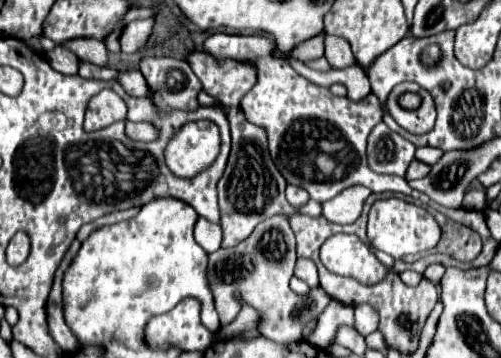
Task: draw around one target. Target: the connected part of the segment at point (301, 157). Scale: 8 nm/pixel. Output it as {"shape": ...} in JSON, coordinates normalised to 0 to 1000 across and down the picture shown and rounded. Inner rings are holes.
{"shape":[[[441,89],[415,103],[405,120],[405,142],[433,168],[465,165],[477,176],[501,176],[513,193],[513,232],[489,265],[489,277],[481,282],[481,299],[485,299],[489,327],[501,344],[533,360],[541,444],[553,461],[553,472],[565,483],[573,511],[609,528],[617,539],[617,550],[625,561],[637,561],[637,567],[665,556],[673,539],[681,539],[685,528],[705,522],[705,517],[725,517],[725,522],[741,528],[745,539],[802,539],[824,550],[824,556],[836,556],[844,567],[856,567],[856,550],[848,539],[820,528],[808,497],[788,489],[760,489],[760,483],[749,483],[737,472],[729,405],[733,405],[733,383],[737,383],[745,349],[760,338],[760,293],[756,293],[752,265],[737,260],[725,282],[669,271],[669,265],[661,265],[661,254],[653,243],[637,243],[637,237],[613,226],[609,215],[601,215],[597,204],[589,204],[569,165],[553,159],[545,148],[545,137],[537,137],[549,131],[547,115],[525,98],[455,98]]]}

